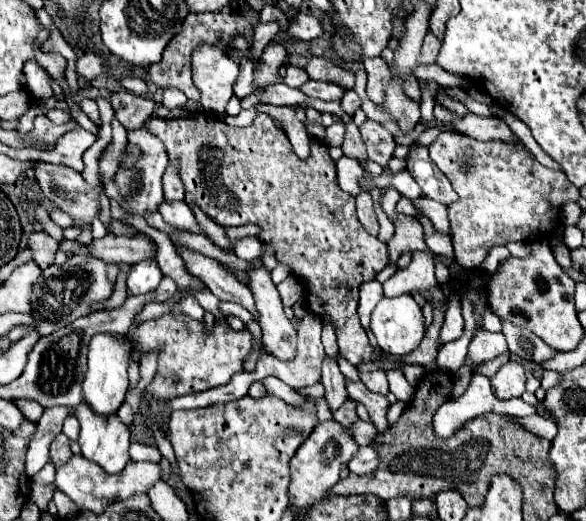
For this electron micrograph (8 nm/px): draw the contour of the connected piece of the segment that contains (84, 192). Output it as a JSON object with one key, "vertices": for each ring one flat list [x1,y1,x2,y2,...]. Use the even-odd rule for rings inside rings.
{"vertices":[[42,163,36,169,36,179,38,185,44,193,44,197,48,201,52,201,58,209,62,209,64,213,68,213,72,217,72,227,84,229,84,225,92,225,92,219,98,215,100,211,100,195,102,195,102,185,96,187,88,187,88,183,84,181,82,173,66,167,66,165,52,165,52,163]]}

